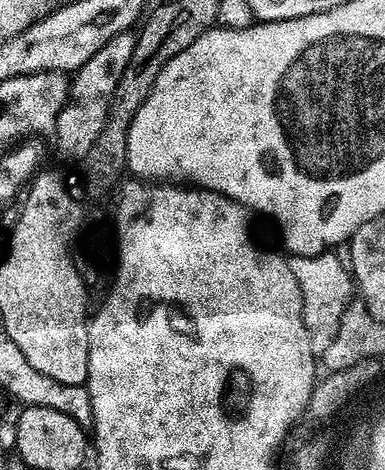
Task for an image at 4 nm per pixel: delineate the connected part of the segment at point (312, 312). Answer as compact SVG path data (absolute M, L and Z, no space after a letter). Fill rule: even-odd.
M327 252L316 256L289 255L287 257L290 270L302 290L303 298L303 325L310 339L310 348L317 356L321 356L338 334L340 318L354 297L354 281L347 265L334 256L335 253Z

